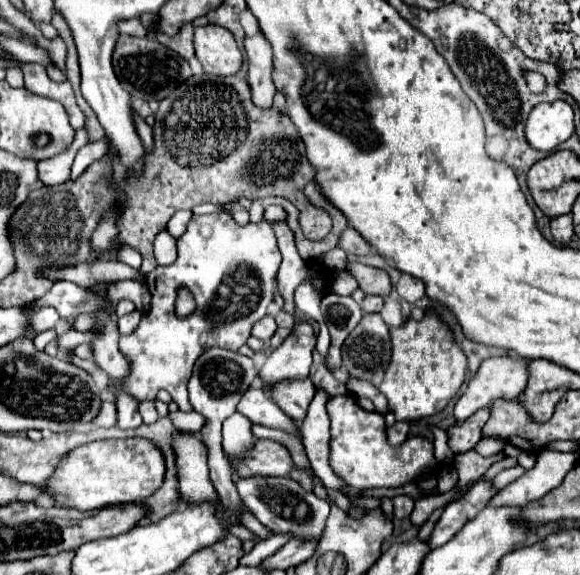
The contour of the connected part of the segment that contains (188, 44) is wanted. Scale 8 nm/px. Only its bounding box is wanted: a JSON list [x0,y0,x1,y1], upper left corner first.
[152,23,194,59]

